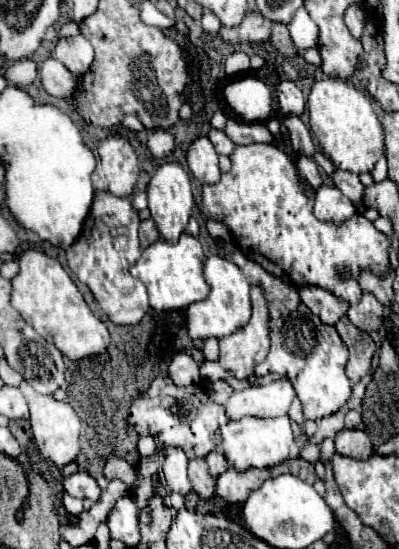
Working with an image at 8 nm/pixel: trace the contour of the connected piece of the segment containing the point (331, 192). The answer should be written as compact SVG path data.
M321 186L315 192L313 214L319 220L341 222L341 220L347 220L349 216L355 214L355 206L335 186Z

